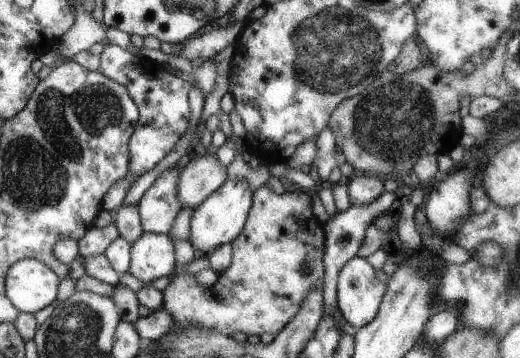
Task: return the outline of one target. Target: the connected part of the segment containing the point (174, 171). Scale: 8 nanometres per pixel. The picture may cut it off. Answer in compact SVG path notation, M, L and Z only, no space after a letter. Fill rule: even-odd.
M181 162L166 169L144 192L138 202L143 232L170 232L178 212L182 210L176 190L183 167Z

